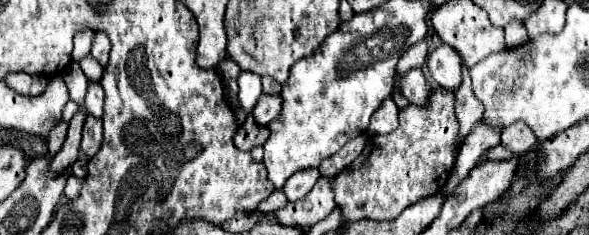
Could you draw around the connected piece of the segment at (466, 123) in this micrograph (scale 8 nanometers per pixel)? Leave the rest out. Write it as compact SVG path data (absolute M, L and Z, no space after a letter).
M464 67L464 81L462 81L460 89L454 93L454 97L456 97L456 119L460 123L460 139L456 139L456 149L462 147L464 139L468 137L468 133L472 131L472 127L480 123L482 113L484 113L484 107L474 97L470 83L472 83L470 81L470 73Z

